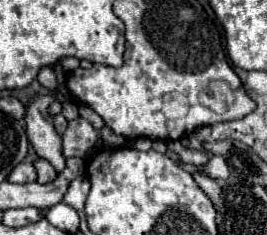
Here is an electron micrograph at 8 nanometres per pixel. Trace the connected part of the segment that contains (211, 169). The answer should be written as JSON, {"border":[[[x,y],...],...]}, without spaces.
{"border":[[[210,155],[208,161],[204,165],[184,165],[180,163],[188,173],[202,173],[202,175],[208,175],[212,179],[226,179],[230,175],[230,169],[228,169],[228,163],[224,161],[224,157],[220,155]]]}

